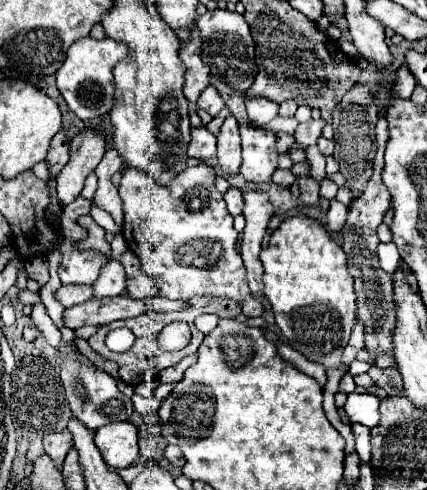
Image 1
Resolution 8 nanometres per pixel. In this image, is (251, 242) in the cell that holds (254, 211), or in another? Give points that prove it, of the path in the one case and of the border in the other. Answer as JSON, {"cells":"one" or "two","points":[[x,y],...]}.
{"cells":"one","points":[[257,227]]}

